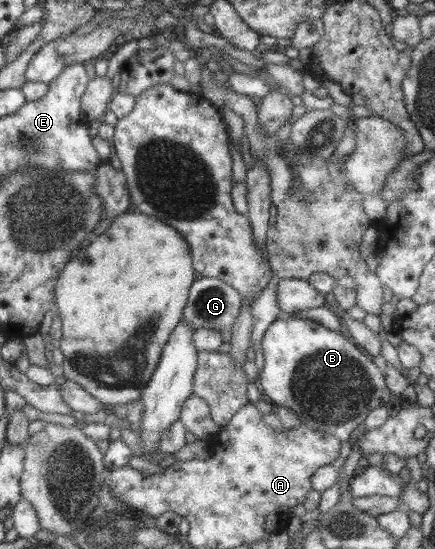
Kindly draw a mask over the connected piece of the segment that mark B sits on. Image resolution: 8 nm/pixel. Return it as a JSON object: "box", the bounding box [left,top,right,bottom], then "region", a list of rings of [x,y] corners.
{"box":[256,315,390,442],"region":[[[281,315],[264,331],[260,345],[263,366],[258,370],[256,383],[263,398],[273,406],[289,408],[296,413],[303,425],[312,430],[330,433],[340,442],[351,441],[355,427],[363,423],[368,412],[385,405],[390,398],[383,371],[374,365],[373,359],[340,332],[329,330],[311,319]]]}

